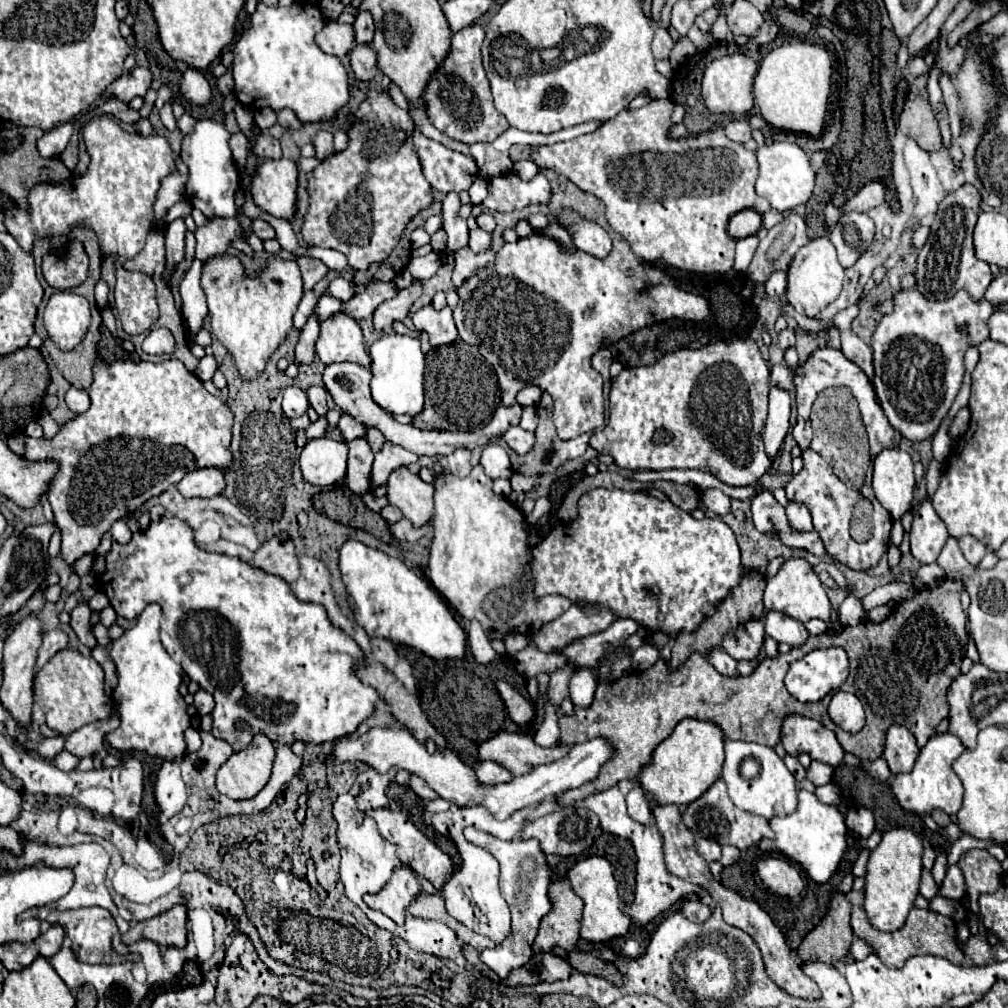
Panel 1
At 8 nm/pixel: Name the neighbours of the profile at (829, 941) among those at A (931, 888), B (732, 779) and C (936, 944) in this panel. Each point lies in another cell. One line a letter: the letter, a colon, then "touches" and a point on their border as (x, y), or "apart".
A: apart
B: apart
C: touches (849, 915)

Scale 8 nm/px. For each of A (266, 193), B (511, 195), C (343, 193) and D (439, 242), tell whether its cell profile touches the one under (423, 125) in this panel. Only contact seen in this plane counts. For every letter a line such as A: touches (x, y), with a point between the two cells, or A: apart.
A: apart
B: apart
C: touches (412, 118)
D: apart

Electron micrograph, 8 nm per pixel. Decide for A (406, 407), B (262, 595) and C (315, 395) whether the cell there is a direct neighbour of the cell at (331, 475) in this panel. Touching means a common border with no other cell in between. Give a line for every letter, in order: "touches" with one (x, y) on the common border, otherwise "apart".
A: apart
B: apart
C: apart

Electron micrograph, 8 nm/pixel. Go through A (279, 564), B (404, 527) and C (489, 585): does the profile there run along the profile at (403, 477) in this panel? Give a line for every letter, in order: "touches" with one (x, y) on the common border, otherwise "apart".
A: apart
B: touches (415, 525)
C: touches (433, 502)

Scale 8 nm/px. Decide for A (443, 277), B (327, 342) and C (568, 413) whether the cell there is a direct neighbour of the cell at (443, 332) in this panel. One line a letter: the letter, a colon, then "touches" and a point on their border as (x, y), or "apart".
A: touches (420, 308)
B: apart
C: touches (454, 323)

